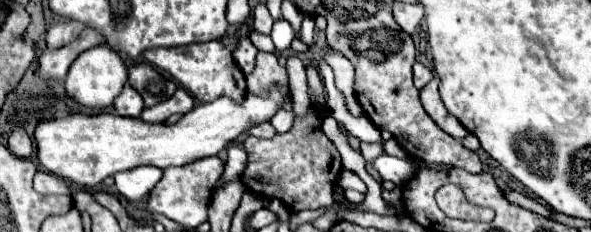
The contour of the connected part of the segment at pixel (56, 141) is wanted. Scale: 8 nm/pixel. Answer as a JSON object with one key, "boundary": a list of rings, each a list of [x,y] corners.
{"boundary":[[[273,88],[267,98],[247,94],[241,106],[229,98],[217,98],[193,108],[177,124],[147,124],[141,118],[125,118],[117,114],[69,114],[37,124],[37,156],[45,170],[89,188],[101,184],[107,176],[115,176],[117,172],[125,172],[143,164],[157,168],[183,166],[199,158],[215,156],[231,140],[245,132],[247,126],[271,120],[271,116],[283,104],[285,94],[289,94],[289,90],[283,88]]]}

